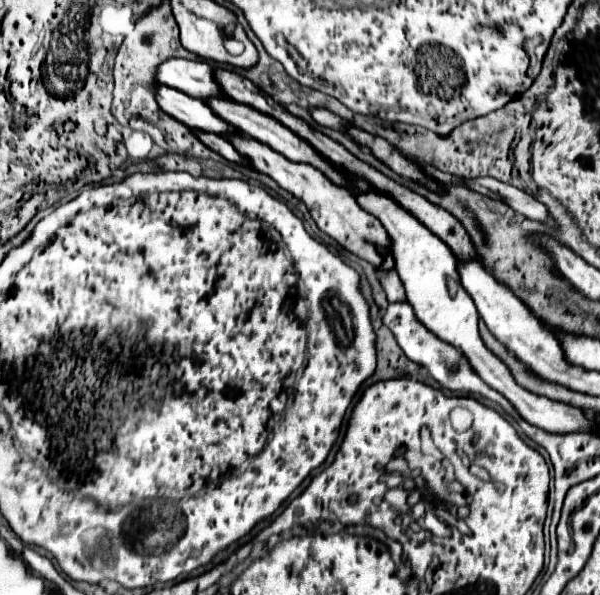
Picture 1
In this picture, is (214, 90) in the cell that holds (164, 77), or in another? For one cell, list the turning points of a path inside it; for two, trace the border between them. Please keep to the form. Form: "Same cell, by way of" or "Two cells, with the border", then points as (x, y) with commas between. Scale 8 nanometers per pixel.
Same cell, by way of (189, 83)

